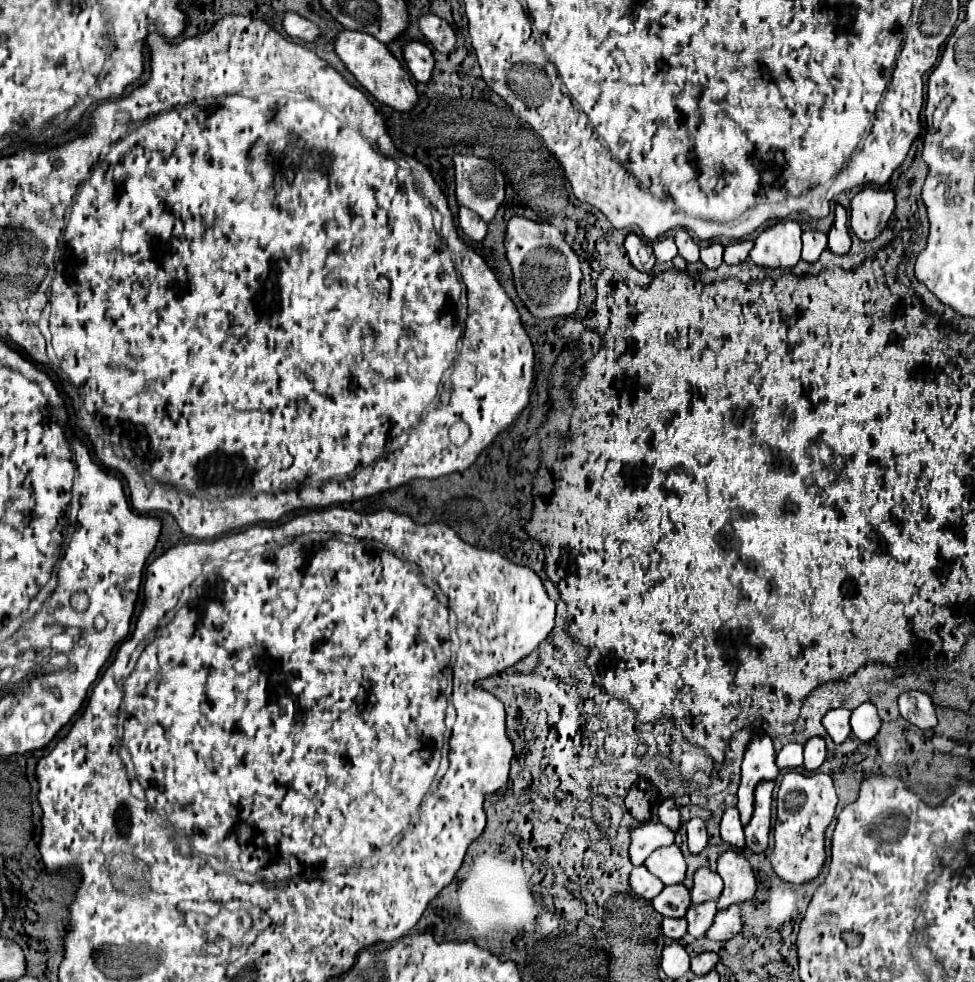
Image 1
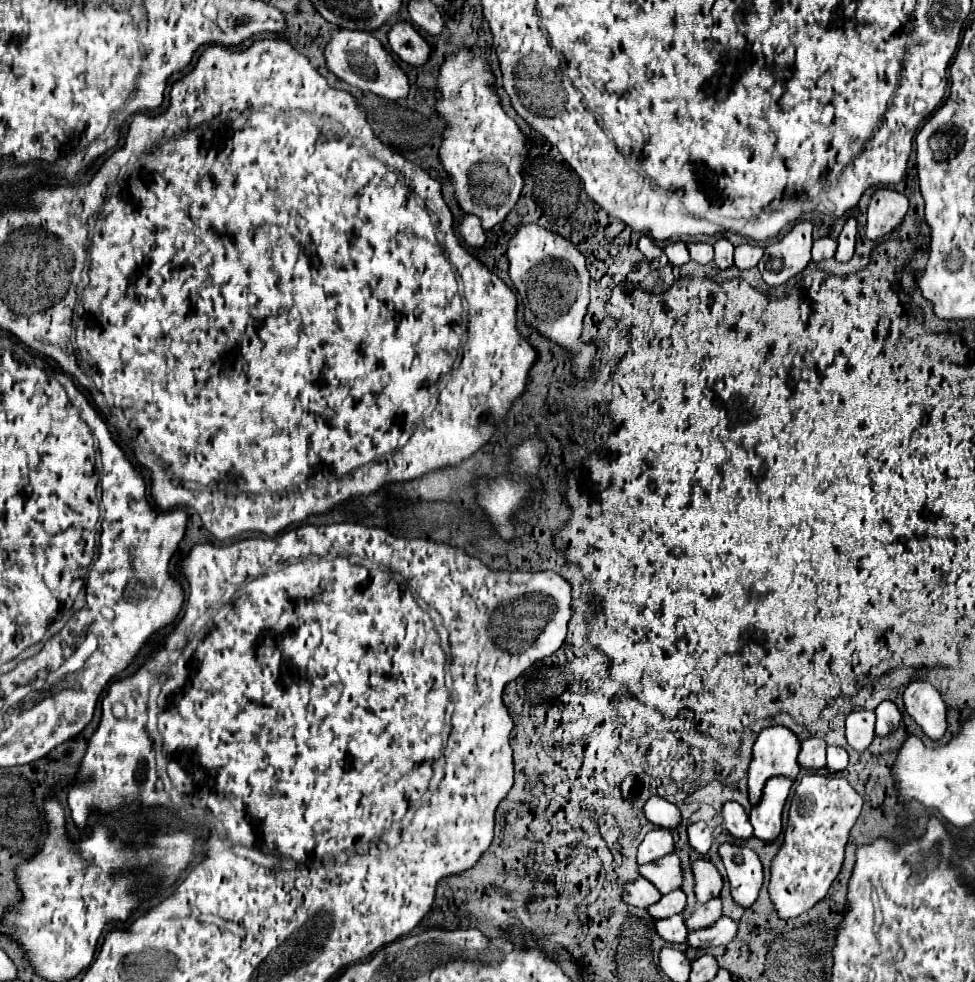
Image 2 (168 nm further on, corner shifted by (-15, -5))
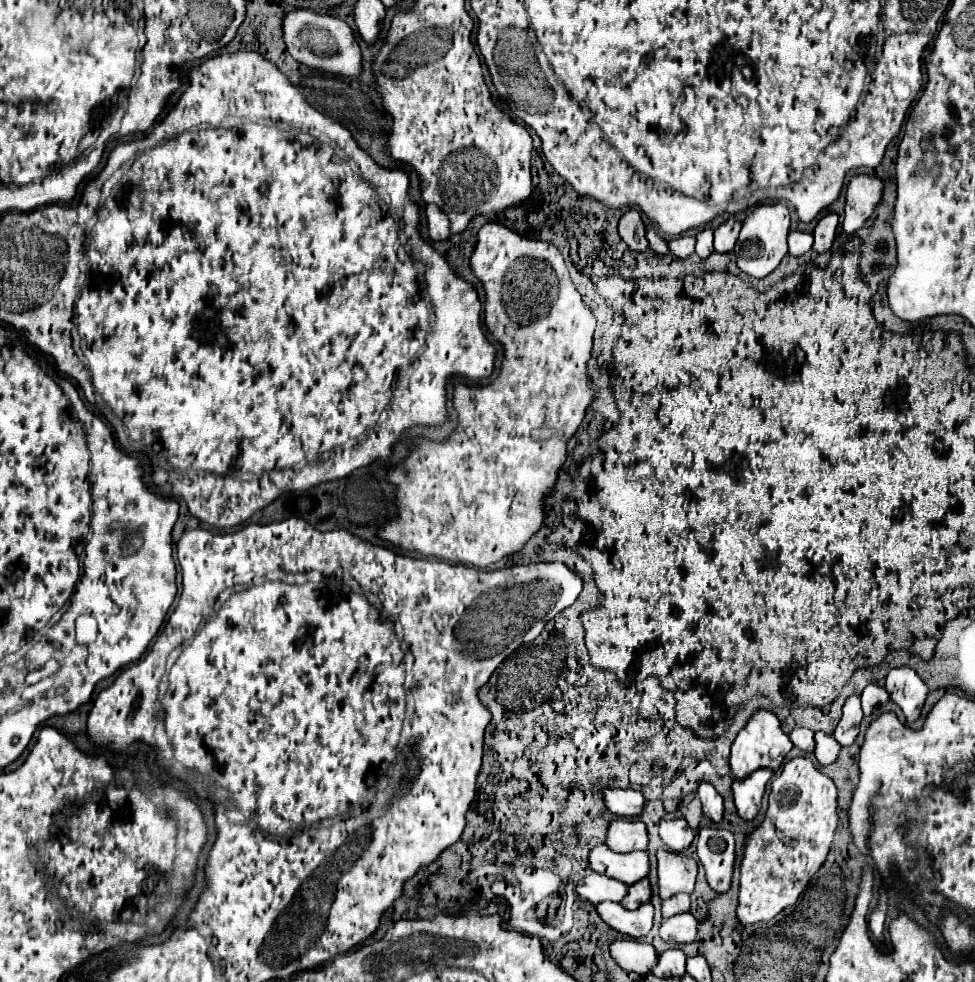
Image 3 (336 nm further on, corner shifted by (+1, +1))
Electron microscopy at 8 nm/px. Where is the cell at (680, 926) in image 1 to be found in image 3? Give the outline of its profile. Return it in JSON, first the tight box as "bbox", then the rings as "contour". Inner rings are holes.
{"bbox":[596,902,654,938],"contour":[[[602,902],[602,904],[596,904],[596,910],[606,924],[610,924],[614,930],[628,934],[632,938],[644,938],[654,924],[652,904],[642,904],[638,910],[630,912],[616,902]]]}

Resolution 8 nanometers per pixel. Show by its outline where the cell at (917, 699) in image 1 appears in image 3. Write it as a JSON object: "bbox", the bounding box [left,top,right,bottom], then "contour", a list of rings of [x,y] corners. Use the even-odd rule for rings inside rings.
{"bbox":[886,666,928,724],"contour":[[[906,666],[890,670],[890,674],[886,676],[886,690],[892,702],[896,702],[904,712],[906,722],[912,724],[920,718],[922,706],[928,694],[928,686],[922,682],[916,670]]]}

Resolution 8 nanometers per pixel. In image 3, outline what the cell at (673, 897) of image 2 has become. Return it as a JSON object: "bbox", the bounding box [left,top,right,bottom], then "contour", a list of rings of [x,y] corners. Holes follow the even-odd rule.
{"bbox":[620,878,652,910],"contour":[[[644,878],[642,882],[636,882],[634,886],[630,886],[628,896],[620,902],[626,910],[638,910],[644,902],[650,902],[652,898],[652,888],[650,888],[650,880]]]}

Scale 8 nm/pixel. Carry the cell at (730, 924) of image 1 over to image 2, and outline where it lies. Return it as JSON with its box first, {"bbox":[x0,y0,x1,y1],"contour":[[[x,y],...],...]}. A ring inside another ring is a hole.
{"bbox":[686,916,738,948],"contour":[[[722,916],[718,922],[714,922],[708,928],[702,930],[688,930],[686,936],[686,944],[692,948],[708,948],[708,946],[722,946],[732,942],[732,938],[736,936],[738,930],[738,922]]]}

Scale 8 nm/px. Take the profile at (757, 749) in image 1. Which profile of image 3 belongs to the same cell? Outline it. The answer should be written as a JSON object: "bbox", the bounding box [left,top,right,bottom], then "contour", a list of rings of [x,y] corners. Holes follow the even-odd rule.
{"bbox":[730,710,792,780],"contour":[[[758,710],[748,720],[748,724],[738,732],[736,740],[732,742],[732,754],[730,754],[732,776],[736,780],[744,780],[746,776],[750,776],[754,770],[760,770],[760,768],[770,768],[776,772],[782,766],[782,762],[790,750],[792,750],[792,742],[782,732],[778,718],[768,710]]]}

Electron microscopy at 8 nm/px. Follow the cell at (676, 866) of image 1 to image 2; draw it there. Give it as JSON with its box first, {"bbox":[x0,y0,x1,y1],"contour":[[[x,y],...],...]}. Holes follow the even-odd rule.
{"bbox":[638,852,682,894],"contour":[[[672,852],[652,864],[638,866],[638,872],[642,878],[652,882],[660,894],[668,894],[682,884],[682,868],[680,868],[680,858]]]}

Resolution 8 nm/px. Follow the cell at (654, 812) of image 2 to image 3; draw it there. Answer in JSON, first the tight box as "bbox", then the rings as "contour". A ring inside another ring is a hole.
{"bbox":[604,788,646,818],"contour":[[[612,788],[612,790],[604,790],[604,802],[612,814],[624,818],[636,818],[640,816],[640,810],[644,810],[646,798],[642,796],[642,792],[632,788],[628,790]]]}

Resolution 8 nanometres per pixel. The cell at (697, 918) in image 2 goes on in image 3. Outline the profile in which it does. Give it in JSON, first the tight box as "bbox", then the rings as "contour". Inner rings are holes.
{"bbox":[662,894,690,918],"contour":[[[676,894],[676,896],[662,902],[662,916],[664,918],[672,918],[672,916],[688,912],[688,910],[690,910],[690,896],[688,894]]]}

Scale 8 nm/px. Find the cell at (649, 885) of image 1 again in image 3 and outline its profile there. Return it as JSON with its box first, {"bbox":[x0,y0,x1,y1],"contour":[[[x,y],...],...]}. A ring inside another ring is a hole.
{"bbox":[576,872,628,904],"contour":[[[594,872],[578,882],[576,892],[580,898],[586,898],[592,904],[620,902],[628,894],[628,886],[624,886],[624,882],[616,882],[616,878],[604,878],[602,874]]]}

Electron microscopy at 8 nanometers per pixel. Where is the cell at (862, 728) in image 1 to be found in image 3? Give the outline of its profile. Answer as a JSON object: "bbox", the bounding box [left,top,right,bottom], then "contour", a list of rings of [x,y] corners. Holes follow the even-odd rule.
{"bbox":[862,684,890,716],"contour":[[[868,684],[862,692],[862,710],[864,710],[864,716],[872,716],[874,710],[882,704],[886,704],[890,698],[888,698],[888,692],[880,686],[874,686],[874,684]]]}

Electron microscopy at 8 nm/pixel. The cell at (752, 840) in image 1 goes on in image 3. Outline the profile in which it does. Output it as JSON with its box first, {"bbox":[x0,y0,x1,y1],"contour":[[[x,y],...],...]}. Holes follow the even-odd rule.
{"bbox":[732,768,772,820],"contour":[[[760,768],[756,772],[752,772],[752,776],[744,778],[742,782],[734,780],[732,782],[732,794],[734,794],[734,802],[736,802],[736,810],[738,816],[744,820],[754,820],[760,804],[762,804],[762,796],[766,790],[768,780],[772,778],[772,770],[768,768]]]}

